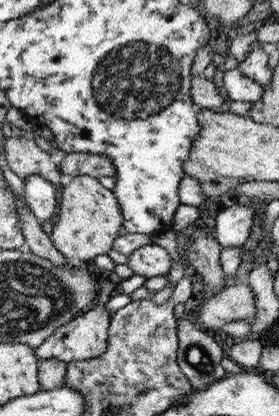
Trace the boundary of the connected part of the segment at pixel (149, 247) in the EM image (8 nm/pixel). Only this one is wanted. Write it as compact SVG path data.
M150 242L136 248L128 256L126 264L132 270L133 275L151 278L167 274L171 261L163 247Z

